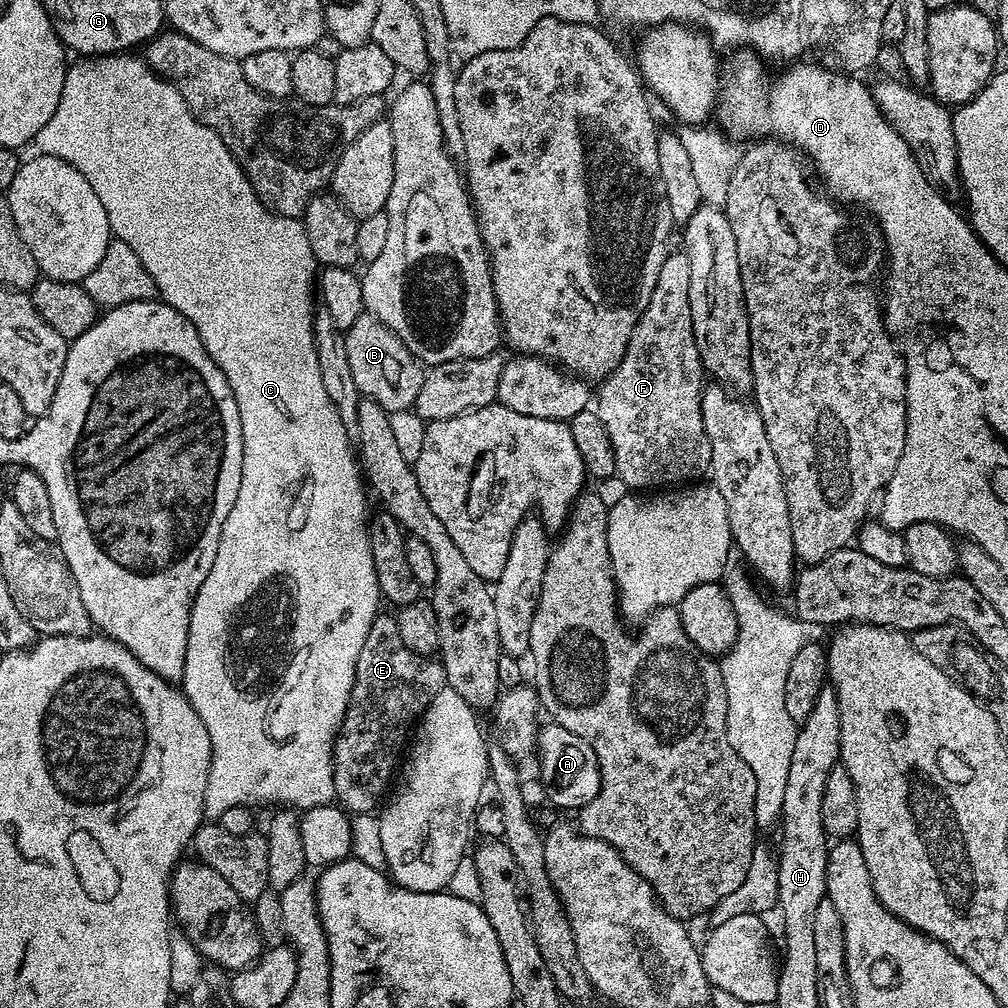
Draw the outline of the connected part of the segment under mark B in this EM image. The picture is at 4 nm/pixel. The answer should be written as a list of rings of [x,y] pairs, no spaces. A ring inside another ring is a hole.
[[[366,310],[357,318],[354,326],[346,329],[344,341],[350,374],[354,374],[354,386],[358,386],[363,399],[378,402],[378,406],[382,406],[388,413],[406,410],[415,405],[418,390],[422,390],[426,368],[405,346],[402,338],[394,334],[394,330],[378,322],[378,318]]]

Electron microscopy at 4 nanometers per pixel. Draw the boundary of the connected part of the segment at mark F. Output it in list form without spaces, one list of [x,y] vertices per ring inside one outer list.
[[[672,250],[666,262],[662,262],[654,294],[650,294],[650,306],[646,306],[642,318],[638,318],[622,362],[618,362],[607,380],[599,385],[600,397],[594,400],[594,411],[602,418],[602,426],[606,426],[606,434],[610,434],[614,446],[616,475],[629,489],[660,490],[665,486],[680,486],[709,471],[710,438],[706,426],[702,426],[705,387],[706,373],[690,322],[690,258],[683,250]]]

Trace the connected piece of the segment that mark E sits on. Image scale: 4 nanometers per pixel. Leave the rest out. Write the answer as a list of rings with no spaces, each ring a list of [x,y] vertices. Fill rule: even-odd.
[[[378,614],[370,626],[370,634],[366,634],[366,642],[362,642],[362,651],[358,653],[358,666],[354,670],[354,686],[350,702],[346,706],[346,714],[342,718],[340,729],[336,731],[336,741],[332,744],[334,790],[340,808],[352,814],[372,814],[381,807],[385,799],[384,791],[387,790],[392,775],[395,772],[397,775],[406,741],[414,725],[423,717],[434,694],[438,694],[438,690],[445,687],[444,666],[439,659],[407,649],[402,643],[402,634],[398,634],[395,615]]]

